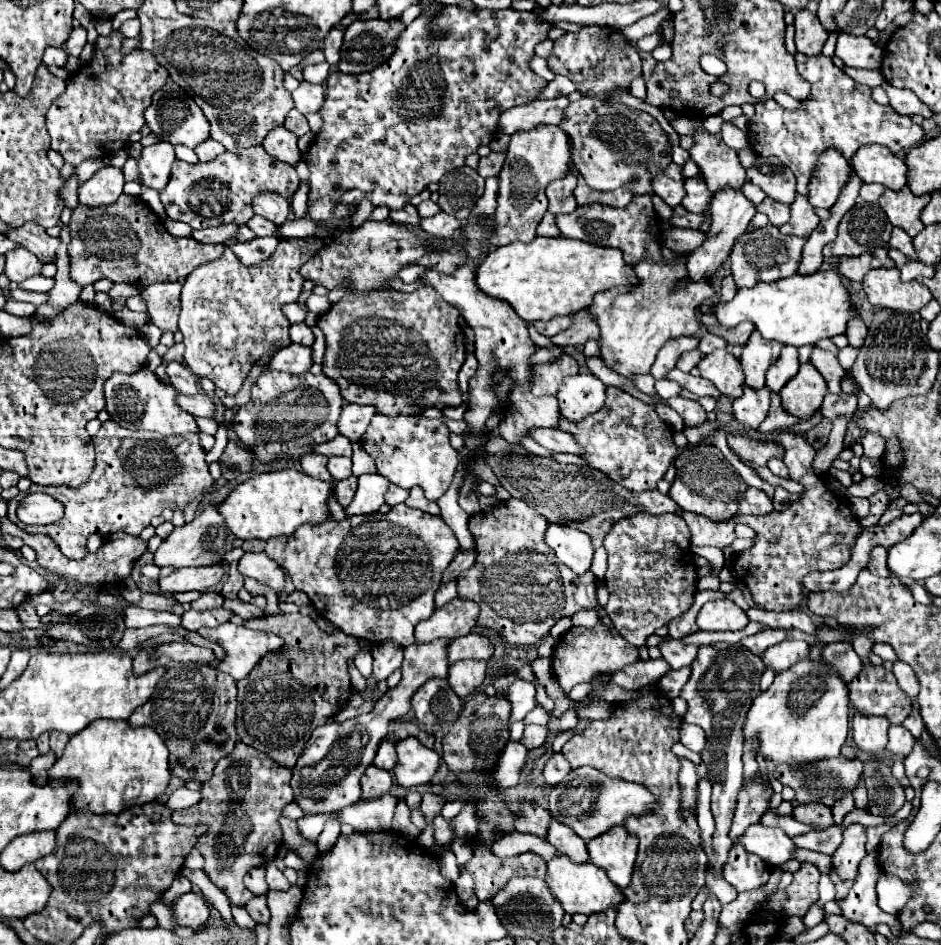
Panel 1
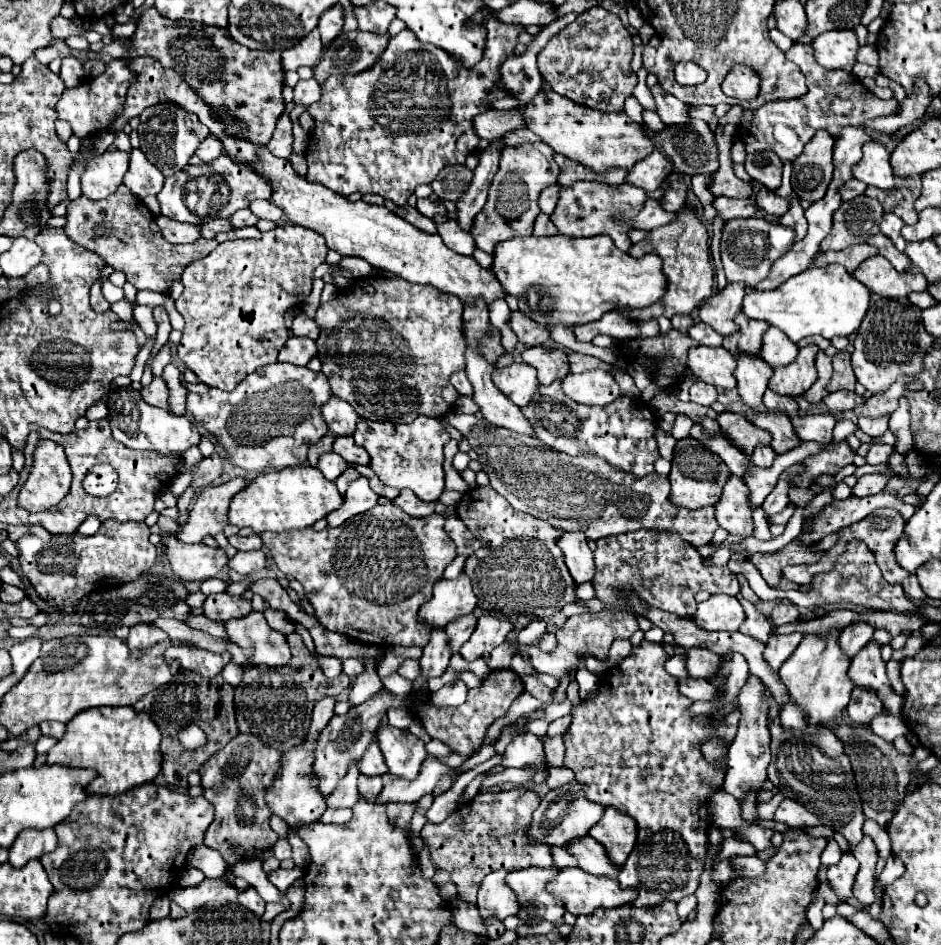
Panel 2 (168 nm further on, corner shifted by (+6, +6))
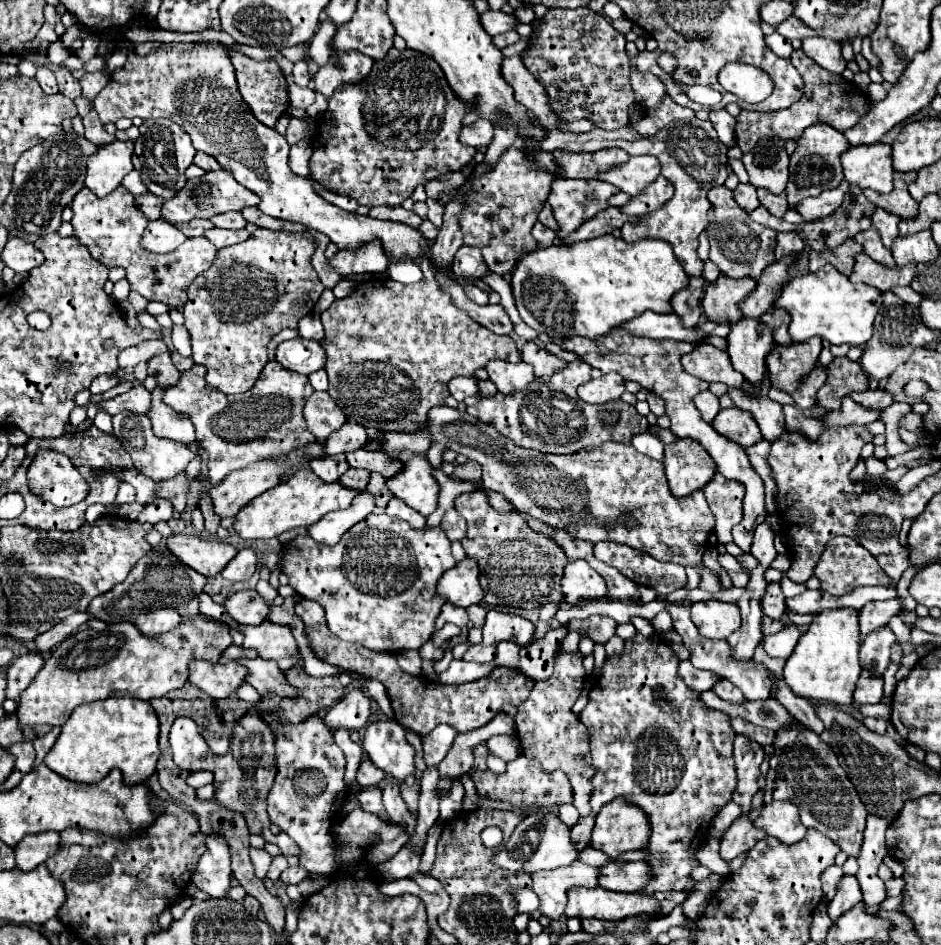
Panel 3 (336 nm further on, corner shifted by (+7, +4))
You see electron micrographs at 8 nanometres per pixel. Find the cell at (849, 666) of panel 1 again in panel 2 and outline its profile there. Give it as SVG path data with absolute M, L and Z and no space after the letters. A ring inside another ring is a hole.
M857 621L857 623L849 625L849 627L845 627L841 631L841 639L839 639L841 641L841 649L849 657L857 655L871 641L873 631L875 631L875 627L869 625L869 623L865 623L865 621Z

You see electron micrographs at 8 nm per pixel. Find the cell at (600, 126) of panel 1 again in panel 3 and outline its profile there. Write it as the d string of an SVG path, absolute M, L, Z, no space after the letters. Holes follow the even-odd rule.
M520 55L504 57L504 61L502 61L502 77L514 89L514 99L520 105L524 105L528 111L534 113L534 121L538 125L542 125L548 131L558 129L562 119L552 111L552 107L548 103L548 93L532 77L532 73L528 73L528 69L524 67Z

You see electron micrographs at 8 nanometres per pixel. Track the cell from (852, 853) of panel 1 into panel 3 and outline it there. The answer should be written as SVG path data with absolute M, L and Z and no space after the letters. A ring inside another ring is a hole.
M844 875L840 881L838 881L838 887L836 887L836 895L834 899L830 901L828 905L828 915L830 919L834 921L836 917L840 917L840 913L852 909L854 905L862 903L862 893L860 893L860 885L856 881L854 875Z

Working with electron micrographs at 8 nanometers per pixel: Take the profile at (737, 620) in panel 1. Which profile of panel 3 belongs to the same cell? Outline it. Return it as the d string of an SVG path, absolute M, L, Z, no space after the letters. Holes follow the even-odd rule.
M700 601L692 607L692 621L708 639L728 639L740 627L740 609L734 603Z

